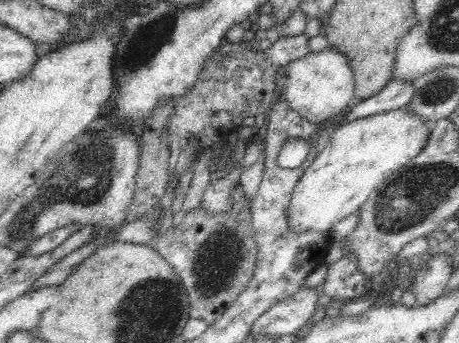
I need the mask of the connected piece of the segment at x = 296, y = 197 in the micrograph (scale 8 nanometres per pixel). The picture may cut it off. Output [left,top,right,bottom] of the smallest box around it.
[285,107,431,235]

